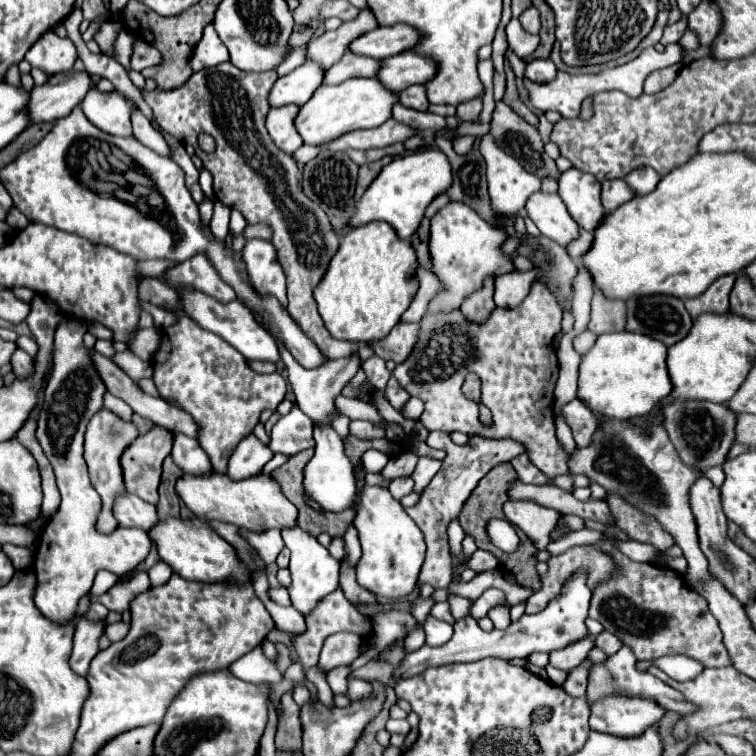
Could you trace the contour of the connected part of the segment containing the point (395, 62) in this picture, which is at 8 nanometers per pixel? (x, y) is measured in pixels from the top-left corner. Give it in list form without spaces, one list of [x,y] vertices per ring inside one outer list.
[[[404,52],[384,60],[384,70],[380,70],[378,78],[388,86],[388,90],[402,92],[412,84],[426,84],[438,74],[438,64],[422,56],[418,52]]]

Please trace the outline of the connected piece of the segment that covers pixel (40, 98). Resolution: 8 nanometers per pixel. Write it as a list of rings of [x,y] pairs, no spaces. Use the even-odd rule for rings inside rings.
[[[68,70],[68,72],[60,72],[60,74],[52,74],[50,80],[44,86],[36,86],[32,90],[30,96],[30,116],[32,122],[54,122],[58,118],[64,118],[68,112],[72,112],[88,94],[90,88],[94,88],[96,84],[92,82],[88,72],[76,72],[76,70]]]

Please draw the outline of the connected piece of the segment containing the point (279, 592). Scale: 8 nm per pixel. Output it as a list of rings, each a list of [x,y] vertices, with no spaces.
[[[278,586],[278,588],[268,588],[268,596],[270,600],[274,600],[276,604],[282,604],[282,606],[290,606],[290,598],[288,598],[288,590]]]

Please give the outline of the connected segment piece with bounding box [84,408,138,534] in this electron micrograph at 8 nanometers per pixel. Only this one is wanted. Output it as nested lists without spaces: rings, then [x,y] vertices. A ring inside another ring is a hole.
[[[102,408],[100,412],[96,412],[88,424],[86,430],[86,442],[84,442],[84,458],[88,464],[88,474],[90,474],[90,482],[92,488],[100,494],[102,498],[102,508],[98,514],[98,522],[96,522],[96,530],[100,532],[112,532],[118,522],[112,514],[112,502],[118,494],[124,494],[124,484],[122,484],[122,476],[120,476],[120,454],[124,452],[124,448],[128,448],[130,442],[134,442],[134,438],[138,436],[138,430],[132,422],[122,422],[116,414],[112,414],[110,410]]]

